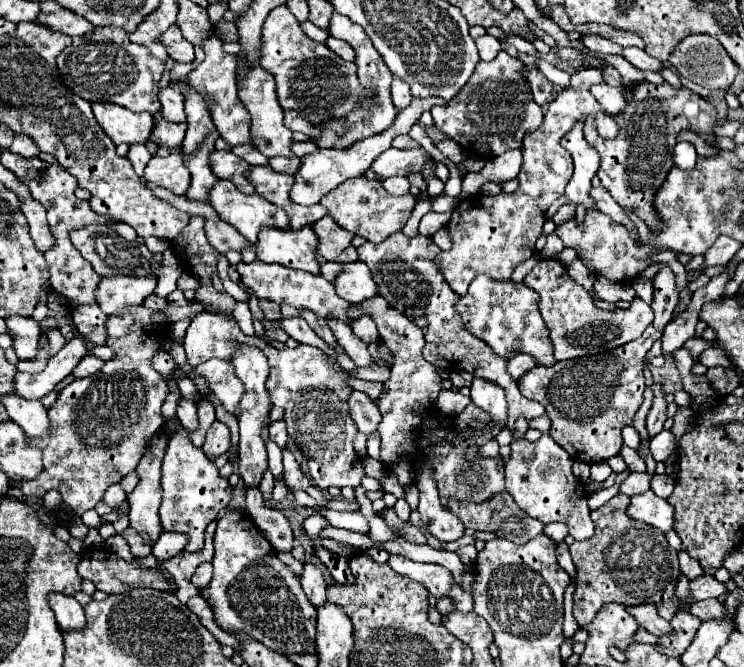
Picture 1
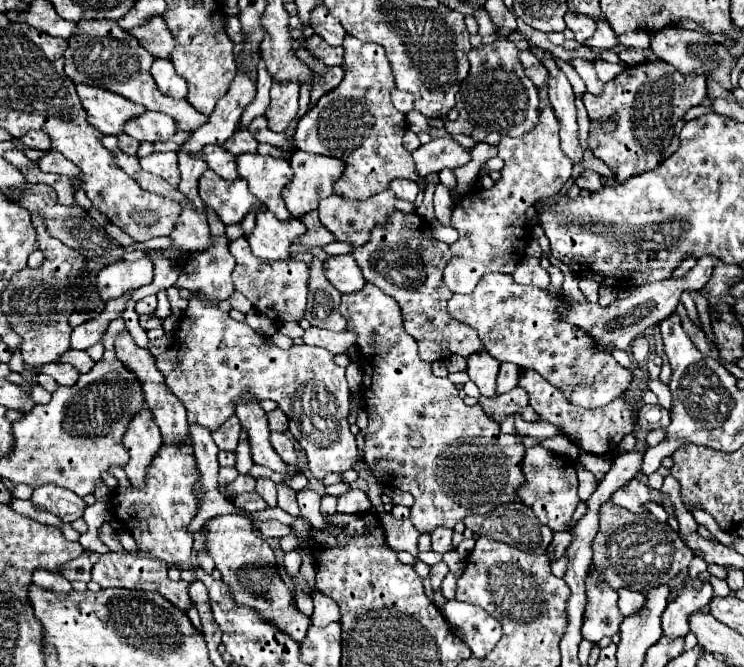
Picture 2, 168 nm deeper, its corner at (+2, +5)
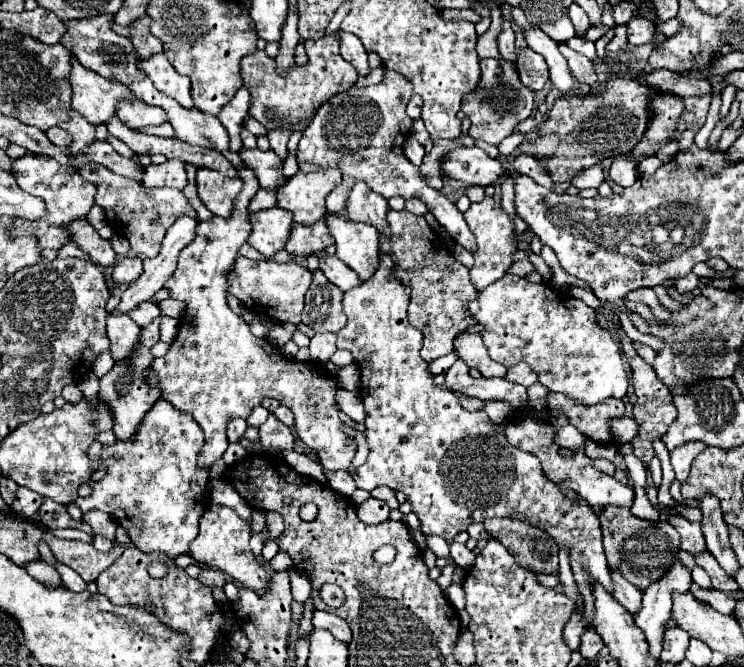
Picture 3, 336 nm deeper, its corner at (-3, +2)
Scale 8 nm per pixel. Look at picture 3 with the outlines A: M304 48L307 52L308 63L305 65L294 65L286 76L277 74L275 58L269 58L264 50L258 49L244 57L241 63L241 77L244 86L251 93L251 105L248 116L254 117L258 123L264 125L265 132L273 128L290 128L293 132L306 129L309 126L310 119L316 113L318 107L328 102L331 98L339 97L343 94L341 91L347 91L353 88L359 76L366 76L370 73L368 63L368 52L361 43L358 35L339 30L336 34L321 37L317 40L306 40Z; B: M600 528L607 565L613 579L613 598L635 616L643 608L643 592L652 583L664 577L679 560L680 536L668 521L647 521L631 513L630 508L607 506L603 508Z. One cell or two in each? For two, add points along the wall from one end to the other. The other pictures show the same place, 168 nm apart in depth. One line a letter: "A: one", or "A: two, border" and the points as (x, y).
A: two, border (336, 34), (339, 53), (358, 74)
B: two, border (611, 571), (617, 571), (642, 592)

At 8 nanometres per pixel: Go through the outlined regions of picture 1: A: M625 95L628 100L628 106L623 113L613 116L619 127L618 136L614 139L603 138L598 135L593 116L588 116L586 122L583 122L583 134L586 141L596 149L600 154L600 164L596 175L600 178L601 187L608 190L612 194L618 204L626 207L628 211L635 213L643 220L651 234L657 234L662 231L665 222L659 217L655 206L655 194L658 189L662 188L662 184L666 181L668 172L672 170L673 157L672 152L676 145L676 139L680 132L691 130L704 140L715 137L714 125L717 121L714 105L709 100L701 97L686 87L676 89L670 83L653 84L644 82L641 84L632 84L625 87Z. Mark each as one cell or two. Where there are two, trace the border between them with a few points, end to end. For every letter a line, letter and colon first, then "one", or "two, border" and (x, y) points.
A: one

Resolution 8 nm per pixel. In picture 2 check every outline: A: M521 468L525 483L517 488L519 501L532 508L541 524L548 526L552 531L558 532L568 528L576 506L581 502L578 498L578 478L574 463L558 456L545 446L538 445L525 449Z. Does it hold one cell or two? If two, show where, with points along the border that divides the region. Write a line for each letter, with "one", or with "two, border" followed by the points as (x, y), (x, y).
A: one

